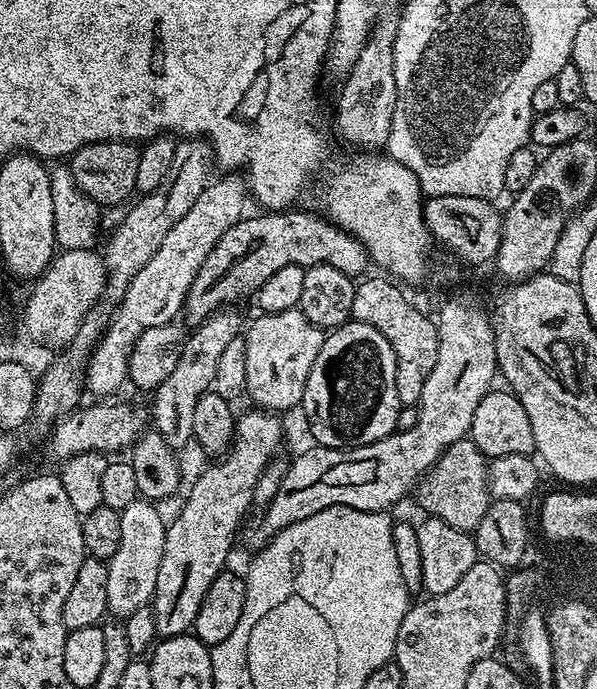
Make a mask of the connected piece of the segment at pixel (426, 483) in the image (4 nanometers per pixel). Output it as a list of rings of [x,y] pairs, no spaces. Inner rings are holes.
[[[471,438],[454,442],[454,446],[440,455],[435,466],[420,481],[419,492],[420,504],[428,516],[438,518],[463,532],[475,533],[478,522],[482,522],[490,503],[488,460]]]

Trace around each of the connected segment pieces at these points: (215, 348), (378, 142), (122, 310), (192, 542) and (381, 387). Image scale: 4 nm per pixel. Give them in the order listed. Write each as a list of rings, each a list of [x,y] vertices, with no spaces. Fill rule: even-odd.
[[[221,310],[212,313],[204,319],[203,323],[195,325],[187,333],[182,348],[182,354],[178,358],[178,366],[174,366],[170,378],[162,382],[154,390],[156,396],[152,400],[152,420],[155,431],[162,434],[162,438],[173,448],[181,450],[193,439],[194,410],[198,402],[208,393],[214,382],[214,370],[218,361],[222,359],[222,353],[226,346],[230,346],[232,340],[241,335],[240,316],[236,310]]]
[[[395,15],[380,17],[369,36],[358,62],[343,81],[344,89],[336,100],[336,132],[348,144],[364,150],[380,150],[388,143],[388,131],[394,122],[398,86],[394,82],[394,42],[400,21]]]
[[[232,174],[225,176],[228,176],[225,180],[220,180],[217,184],[216,181],[209,183],[208,187],[202,190],[202,194],[198,194],[198,202],[194,202],[194,206],[190,206],[190,210],[186,210],[186,215],[172,227],[170,234],[166,234],[162,246],[158,246],[158,251],[154,253],[154,258],[150,258],[150,262],[146,262],[146,266],[142,266],[142,270],[138,270],[138,274],[134,274],[126,294],[120,299],[119,305],[115,309],[116,316],[114,312],[108,329],[104,331],[104,335],[96,344],[95,350],[92,351],[92,357],[88,359],[88,366],[84,369],[85,389],[89,393],[92,391],[94,395],[100,396],[96,398],[112,398],[108,396],[114,395],[123,384],[126,384],[130,354],[140,335],[151,328],[161,328],[164,324],[173,323],[183,313],[184,299],[202,262],[206,262],[206,254],[210,254],[210,250],[214,250],[214,246],[222,238],[222,234],[226,234],[226,230],[230,230],[230,226],[234,226],[245,215],[245,181],[240,178],[235,180],[232,177],[235,175]]]
[[[251,410],[244,417],[236,420],[236,434],[231,448],[219,457],[197,478],[180,508],[180,513],[166,527],[166,542],[162,550],[162,566],[158,566],[158,586],[150,601],[156,635],[160,638],[183,636],[195,625],[198,618],[198,606],[210,590],[210,582],[225,571],[228,555],[232,552],[232,543],[238,540],[238,533],[245,523],[248,508],[253,507],[252,495],[260,475],[269,464],[273,463],[276,451],[284,440],[284,428],[280,425],[281,417],[263,410]]]
[[[349,320],[347,324],[340,328],[331,329],[325,335],[324,345],[318,354],[318,358],[314,362],[314,366],[310,370],[310,378],[306,378],[306,390],[304,391],[304,403],[302,405],[302,413],[308,419],[308,428],[312,431],[312,436],[317,445],[321,448],[361,448],[367,444],[378,442],[382,438],[392,435],[396,431],[396,423],[398,422],[398,414],[402,407],[398,398],[398,390],[394,386],[394,374],[396,373],[396,359],[394,358],[394,350],[390,346],[390,342],[386,342],[386,338],[378,330],[374,330],[374,326],[370,326],[361,320]]]

